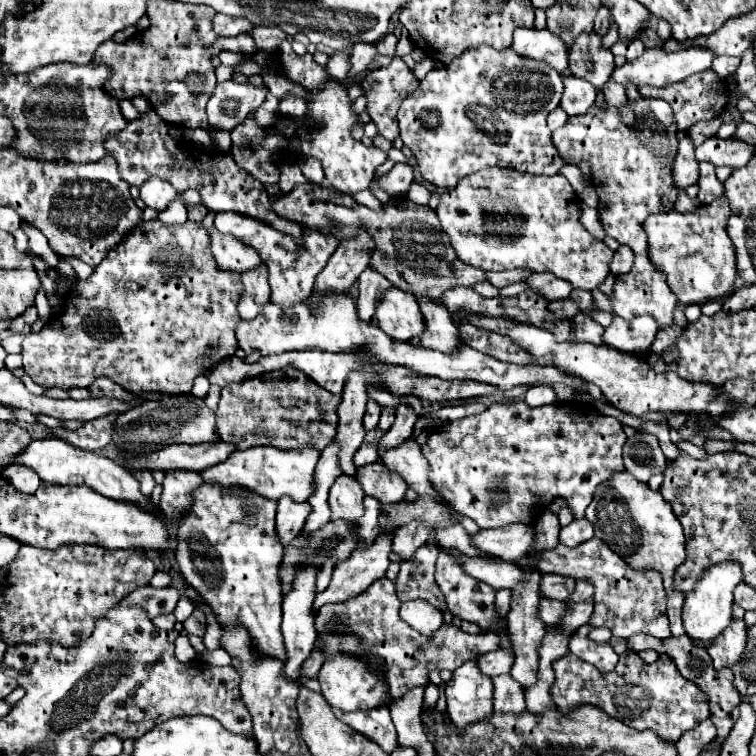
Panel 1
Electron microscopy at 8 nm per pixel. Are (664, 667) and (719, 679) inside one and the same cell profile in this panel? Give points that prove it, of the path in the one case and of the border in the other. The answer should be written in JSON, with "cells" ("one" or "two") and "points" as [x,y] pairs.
{"cells":"two","points":[[660,655],[668,654],[673,658],[679,672],[688,681],[695,682],[707,694],[709,697],[710,715]]}

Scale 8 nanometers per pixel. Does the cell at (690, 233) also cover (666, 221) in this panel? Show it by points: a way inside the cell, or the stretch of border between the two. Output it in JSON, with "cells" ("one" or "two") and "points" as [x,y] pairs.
{"cells":"one","points":[[680,220]]}

